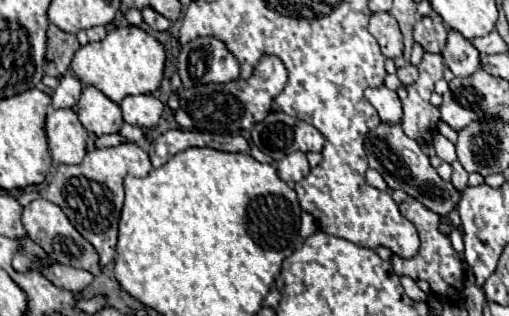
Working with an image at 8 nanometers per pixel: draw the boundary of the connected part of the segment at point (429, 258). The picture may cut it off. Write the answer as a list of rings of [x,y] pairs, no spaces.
[[[407,197],[401,205],[399,205],[399,211],[403,217],[407,217],[419,231],[419,239],[421,239],[421,247],[419,247],[419,253],[417,257],[413,259],[401,259],[397,255],[393,255],[391,263],[393,263],[393,271],[399,275],[399,277],[411,277],[413,281],[427,281],[431,285],[431,291],[439,295],[449,295],[449,299],[463,299],[463,269],[461,269],[461,259],[459,259],[459,253],[453,249],[451,245],[451,239],[449,235],[441,233],[439,231],[439,221],[441,217],[433,211],[429,211],[421,201],[417,201],[415,197]]]

